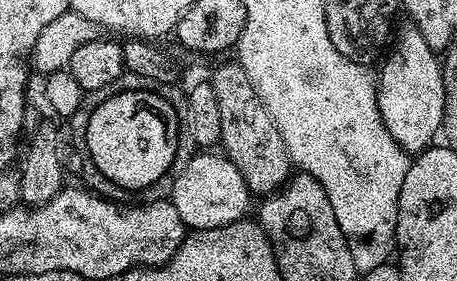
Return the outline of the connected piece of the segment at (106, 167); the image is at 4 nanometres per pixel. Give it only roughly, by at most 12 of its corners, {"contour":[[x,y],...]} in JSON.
{"contour":[[151,89],[95,106],[88,157],[117,190],[176,161],[182,121]]}

